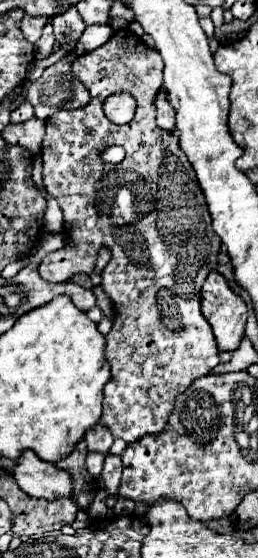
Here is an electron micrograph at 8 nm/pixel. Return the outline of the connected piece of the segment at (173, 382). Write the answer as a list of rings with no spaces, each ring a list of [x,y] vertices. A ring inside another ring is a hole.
[[[116,30],[112,34],[112,38],[88,52],[88,54],[82,54],[78,56],[74,62],[72,62],[72,76],[76,76],[90,92],[90,102],[84,106],[84,108],[76,108],[76,110],[70,110],[70,112],[56,112],[52,118],[46,120],[46,136],[44,136],[44,142],[42,142],[42,164],[44,164],[44,170],[42,170],[42,176],[44,176],[44,188],[48,190],[50,196],[54,196],[64,212],[64,234],[68,236],[68,244],[56,252],[50,252],[42,262],[40,262],[40,276],[44,280],[50,280],[50,282],[66,282],[70,276],[74,274],[92,274],[94,272],[94,266],[96,266],[96,252],[100,246],[108,246],[112,250],[112,260],[108,262],[108,266],[102,270],[102,288],[104,292],[112,298],[114,302],[114,324],[112,324],[112,330],[106,334],[106,360],[110,364],[110,380],[106,382],[104,386],[104,412],[102,412],[102,424],[112,432],[114,438],[122,438],[126,442],[136,442],[138,438],[146,436],[146,434],[158,434],[164,430],[172,410],[174,410],[174,402],[176,402],[176,396],[182,394],[190,382],[194,382],[196,378],[200,376],[206,376],[220,360],[218,360],[218,348],[216,348],[216,342],[212,338],[212,328],[208,326],[208,320],[202,316],[202,310],[200,310],[200,290],[202,290],[202,284],[206,282],[208,274],[216,268],[216,254],[220,250],[220,238],[216,236],[214,228],[212,228],[212,222],[210,222],[210,212],[208,212],[208,204],[204,200],[204,194],[202,194],[202,188],[196,180],[196,174],[194,174],[194,168],[192,164],[188,162],[186,154],[182,152],[180,144],[178,144],[178,138],[176,138],[176,132],[168,132],[168,130],[162,130],[158,128],[156,124],[156,116],[154,116],[154,106],[152,106],[152,98],[154,94],[160,90],[162,86],[162,68],[164,68],[164,62],[160,58],[160,54],[156,54],[154,48],[146,46],[136,34],[132,34],[130,30]],[[116,92],[128,92],[136,98],[138,102],[138,108],[136,108],[136,114],[134,118],[124,124],[124,126],[116,126],[114,122],[110,122],[102,110],[102,104],[104,100],[110,96],[110,94],[116,94]],[[112,144],[118,144],[126,150],[126,158],[120,162],[120,164],[108,164],[108,162],[102,162],[100,160],[100,152],[106,148],[106,146],[112,146]]]

